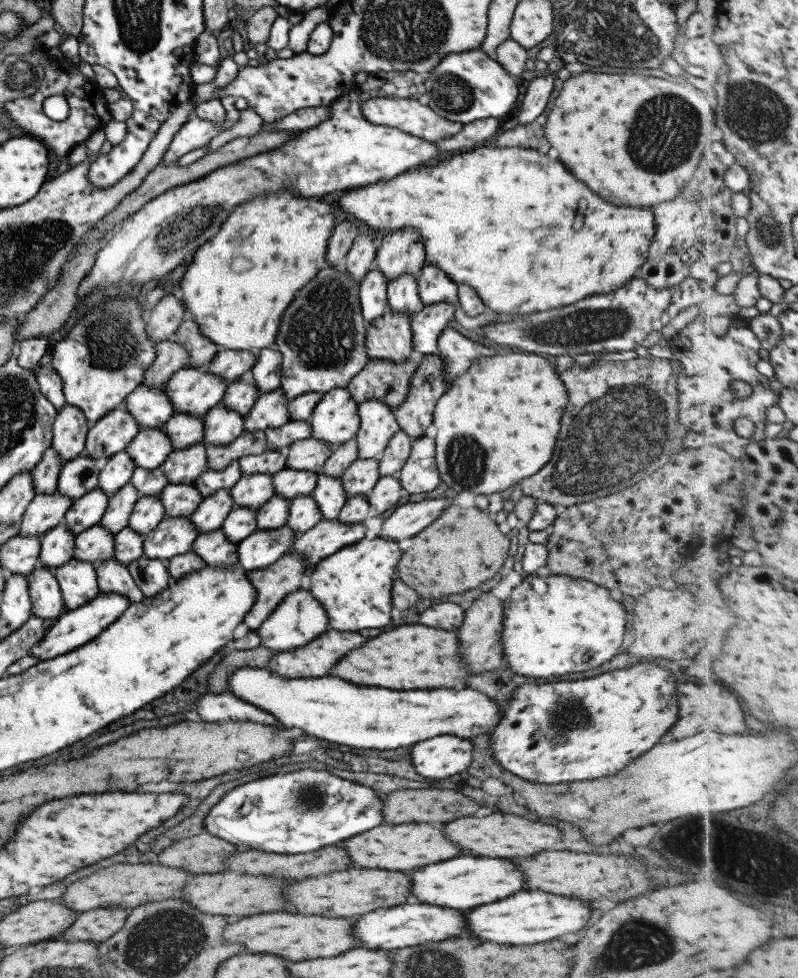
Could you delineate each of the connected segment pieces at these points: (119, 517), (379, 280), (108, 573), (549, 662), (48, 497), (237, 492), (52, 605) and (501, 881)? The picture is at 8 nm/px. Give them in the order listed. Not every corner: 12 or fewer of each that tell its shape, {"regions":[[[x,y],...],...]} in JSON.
{"regions":[[[127,482],[111,498],[98,524],[111,534],[128,526],[137,490]],[[376,268],[357,289],[365,324],[388,306],[386,281]],[[113,558],[96,564],[99,592],[129,603],[144,597],[127,567]],[[529,574],[503,600],[513,674],[611,660],[628,614],[606,588]],[[57,490],[34,494],[18,534],[40,538],[72,502]],[[272,475],[241,476],[234,507],[257,510],[274,495]],[[43,564],[25,576],[31,617],[55,620],[63,600]],[[457,856],[409,874],[409,898],[465,910],[521,888],[515,864]]]}

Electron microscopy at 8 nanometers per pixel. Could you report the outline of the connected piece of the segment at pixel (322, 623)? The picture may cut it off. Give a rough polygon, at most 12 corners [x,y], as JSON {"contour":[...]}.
{"contour":[[298,588],[255,631],[260,647],[290,651],[328,630],[323,605]]}

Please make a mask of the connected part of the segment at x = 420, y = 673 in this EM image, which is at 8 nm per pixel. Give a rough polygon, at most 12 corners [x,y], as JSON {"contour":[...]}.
{"contour":[[403,624],[329,676],[389,690],[465,676],[453,632]]}

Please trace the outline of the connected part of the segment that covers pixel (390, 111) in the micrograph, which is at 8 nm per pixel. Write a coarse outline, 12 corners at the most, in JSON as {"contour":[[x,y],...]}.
{"contour":[[417,96],[367,97],[359,108],[371,124],[429,143],[462,127]]}

